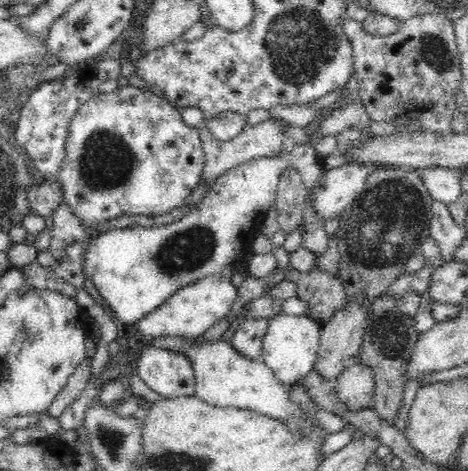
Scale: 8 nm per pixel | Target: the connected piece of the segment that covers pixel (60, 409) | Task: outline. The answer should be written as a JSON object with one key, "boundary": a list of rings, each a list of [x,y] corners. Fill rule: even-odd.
{"boundary":[[[86,357],[77,365],[75,372],[71,374],[65,388],[59,393],[55,400],[49,406],[47,414],[51,418],[58,420],[59,416],[63,414],[67,407],[70,407],[73,402],[83,392],[86,384],[88,384],[91,370],[91,357]]]}

